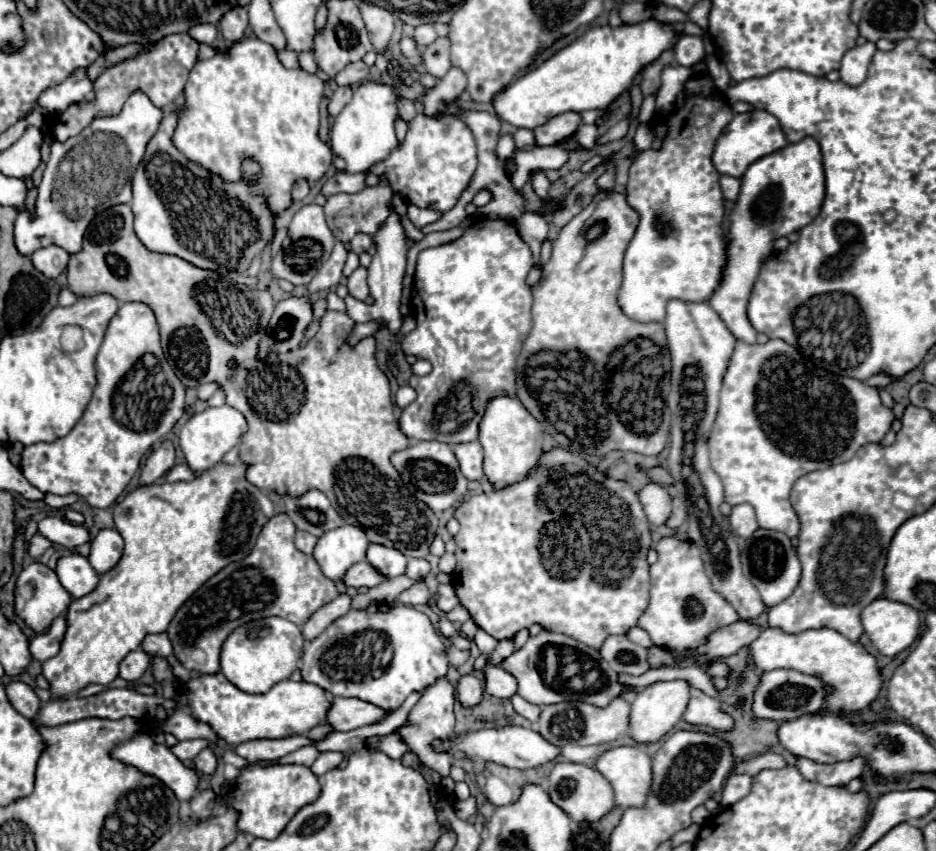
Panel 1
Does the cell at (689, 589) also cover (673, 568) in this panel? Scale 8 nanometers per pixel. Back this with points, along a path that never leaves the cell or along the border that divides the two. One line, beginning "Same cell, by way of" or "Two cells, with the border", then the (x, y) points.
Same cell, by way of (683, 579)

